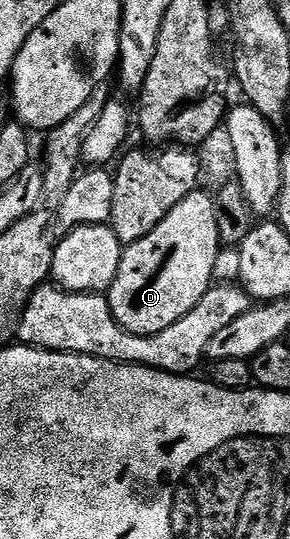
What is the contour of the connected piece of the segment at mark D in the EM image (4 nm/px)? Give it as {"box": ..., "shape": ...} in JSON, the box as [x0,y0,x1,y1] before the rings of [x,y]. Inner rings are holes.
{"box":[105,189,221,335],"shape":[[[203,189],[190,191],[180,203],[169,209],[165,221],[161,221],[153,233],[141,237],[141,241],[126,244],[117,277],[105,293],[113,317],[126,331],[134,335],[156,335],[161,333],[161,329],[169,329],[173,321],[181,321],[181,317],[185,317],[185,313],[189,313],[189,309],[193,309],[213,286],[213,261],[217,261],[221,249],[216,206],[216,200],[212,196],[210,199]]]}

